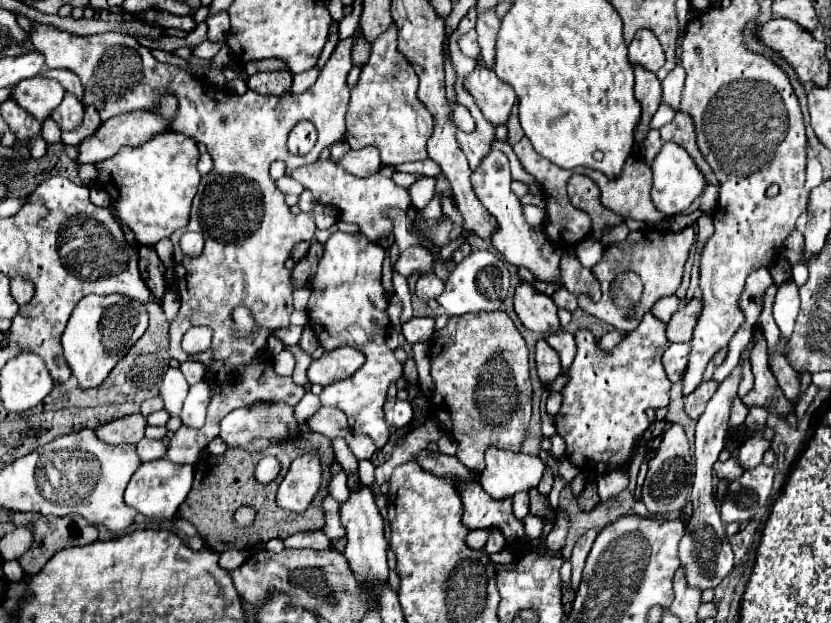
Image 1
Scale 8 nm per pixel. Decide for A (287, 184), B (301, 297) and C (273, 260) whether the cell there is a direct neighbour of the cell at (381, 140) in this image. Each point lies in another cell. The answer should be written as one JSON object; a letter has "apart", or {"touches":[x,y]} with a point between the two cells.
{"A":"apart","B":"apart","C":{"touches":[345,114]}}

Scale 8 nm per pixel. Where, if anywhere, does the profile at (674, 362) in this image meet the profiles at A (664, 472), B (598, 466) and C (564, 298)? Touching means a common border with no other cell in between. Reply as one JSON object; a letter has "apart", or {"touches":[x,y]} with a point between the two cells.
{"A":"apart","B":{"touches":[663,365]},"C":"apart"}

